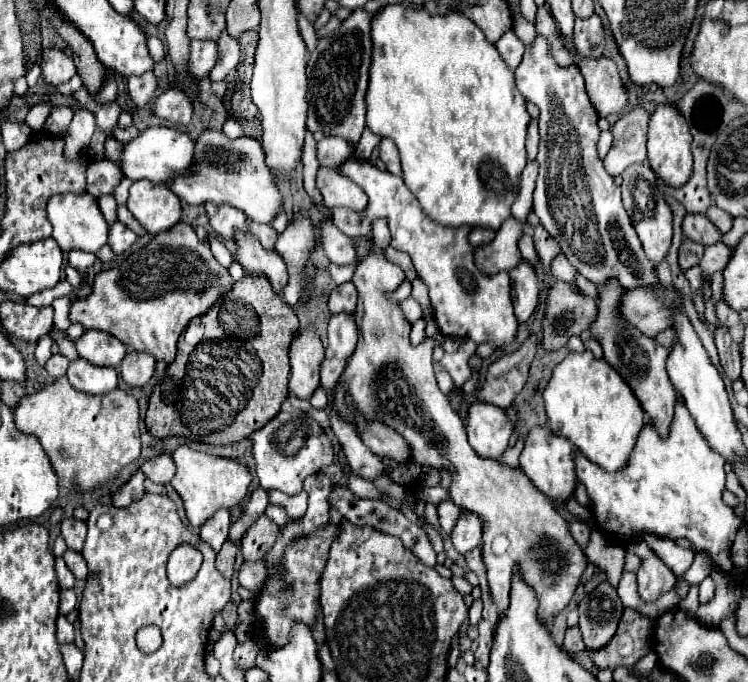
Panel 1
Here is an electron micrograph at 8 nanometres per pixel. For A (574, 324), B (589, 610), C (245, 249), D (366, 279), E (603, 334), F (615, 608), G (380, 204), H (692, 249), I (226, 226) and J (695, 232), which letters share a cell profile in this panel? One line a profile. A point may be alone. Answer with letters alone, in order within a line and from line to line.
A
B F
C
D
E
G
H
I
J

